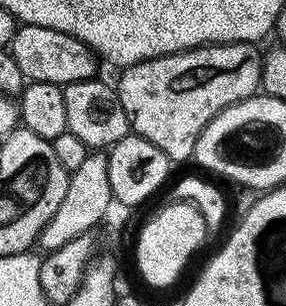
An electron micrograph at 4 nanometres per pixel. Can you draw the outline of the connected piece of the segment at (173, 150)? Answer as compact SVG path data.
M210 43L125 67L115 84L128 126L173 161L191 160L196 142L218 113L261 90L262 51L256 43Z

